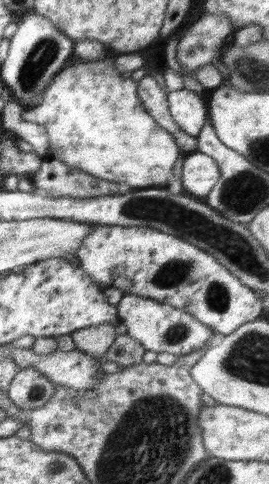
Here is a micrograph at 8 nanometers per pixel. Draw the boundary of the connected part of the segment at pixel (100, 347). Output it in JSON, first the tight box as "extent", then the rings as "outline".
{"extent":[70,322,118,357],"outline":[[[108,322],[75,331],[70,335],[76,348],[90,355],[103,357],[105,352],[118,337],[116,328]]]}

